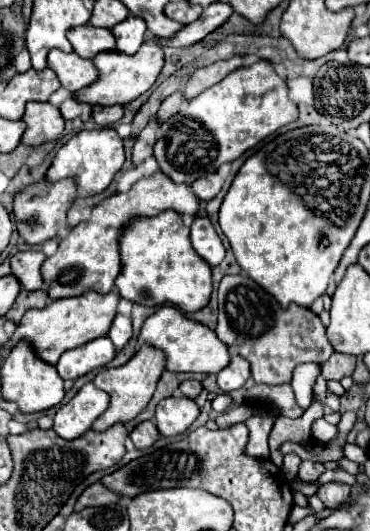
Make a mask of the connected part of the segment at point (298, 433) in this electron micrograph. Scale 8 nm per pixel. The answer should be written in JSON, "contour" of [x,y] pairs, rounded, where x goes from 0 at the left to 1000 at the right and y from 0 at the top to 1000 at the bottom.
{"contour":[[[846,755],[841,766],[808,785],[808,789],[784,789],[762,782],[746,789],[732,819],[727,819],[727,846],[732,846],[732,868],[759,879],[765,876],[765,857],[754,842],[770,832],[808,834],[824,838],[835,834],[841,823],[841,797],[851,789],[873,785],[873,766],[868,759]]]}

